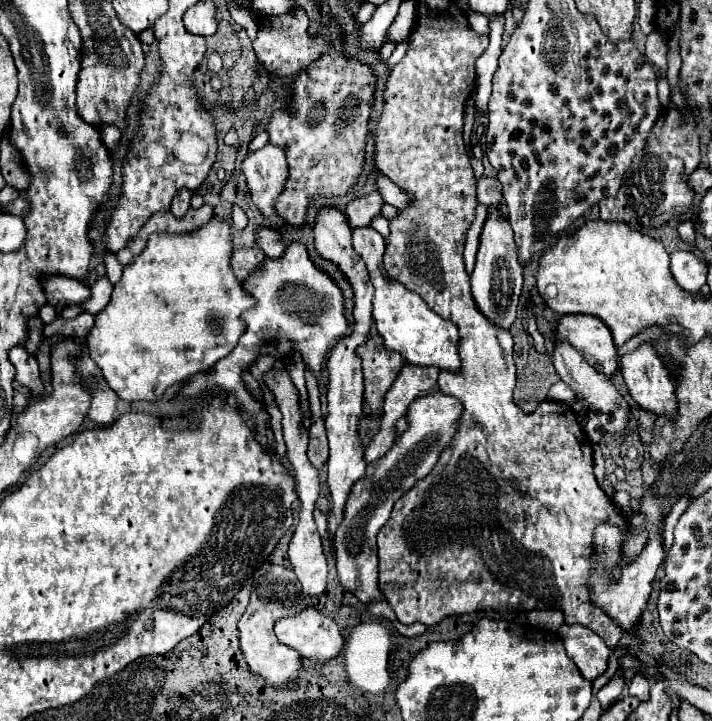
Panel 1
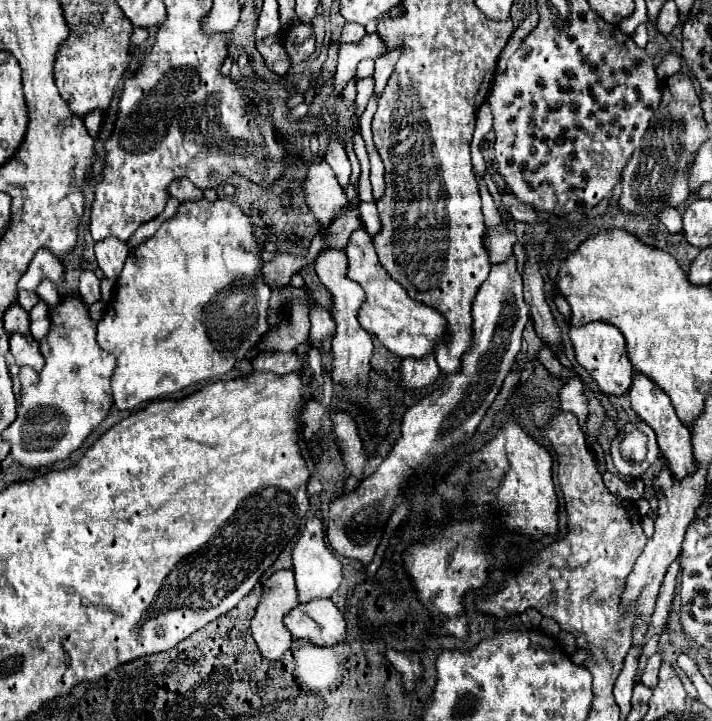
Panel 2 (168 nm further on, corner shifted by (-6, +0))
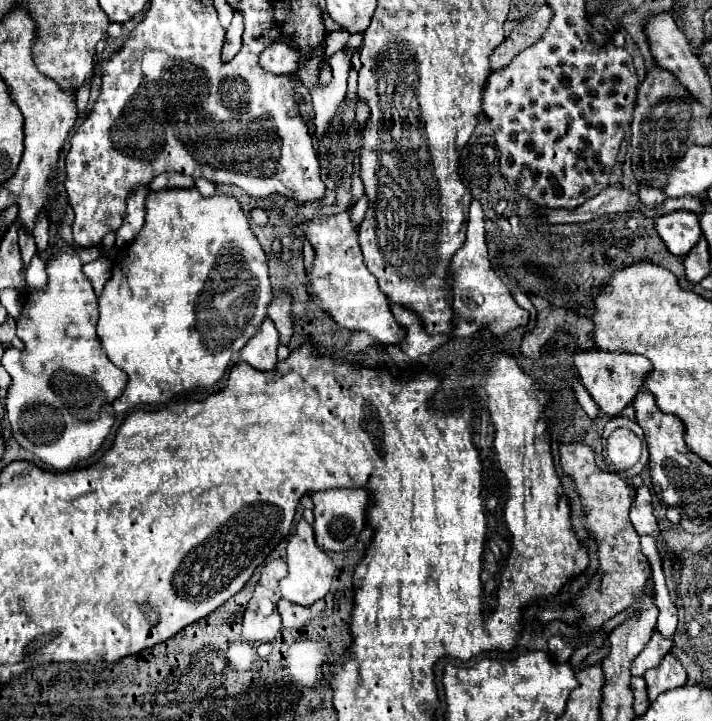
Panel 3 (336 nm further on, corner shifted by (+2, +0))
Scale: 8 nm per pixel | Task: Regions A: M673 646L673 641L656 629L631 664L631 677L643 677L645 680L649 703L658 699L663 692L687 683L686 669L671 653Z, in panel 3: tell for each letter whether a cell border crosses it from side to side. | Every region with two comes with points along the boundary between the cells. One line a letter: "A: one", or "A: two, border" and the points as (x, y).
A: two, border (670, 653), (658, 665), (648, 669), (643, 676)

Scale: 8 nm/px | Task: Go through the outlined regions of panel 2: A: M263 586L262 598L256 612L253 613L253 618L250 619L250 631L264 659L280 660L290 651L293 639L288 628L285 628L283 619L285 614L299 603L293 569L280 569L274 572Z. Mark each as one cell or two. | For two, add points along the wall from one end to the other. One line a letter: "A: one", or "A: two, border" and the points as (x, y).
A: one

